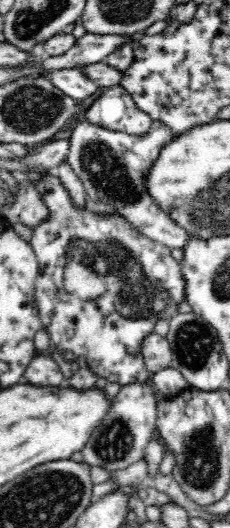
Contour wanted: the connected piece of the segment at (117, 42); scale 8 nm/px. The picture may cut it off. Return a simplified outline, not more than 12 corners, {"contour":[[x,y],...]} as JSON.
{"contour":[[86,32],[64,55],[41,63],[54,71],[106,61],[132,35]]}

